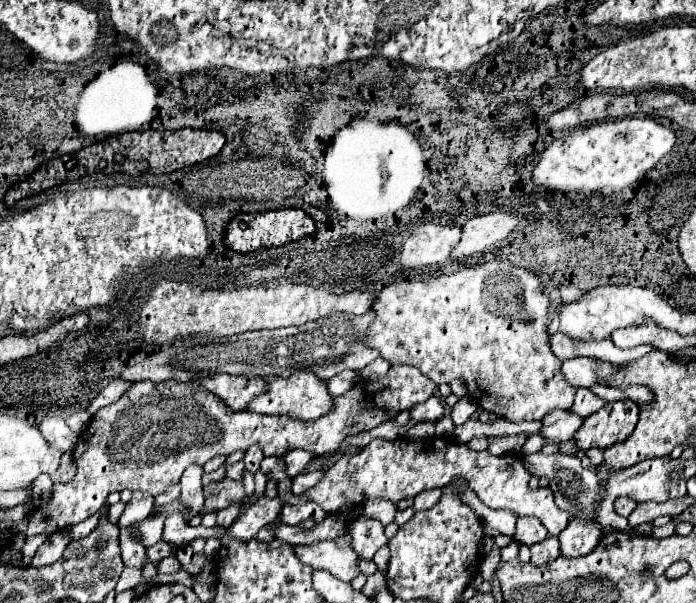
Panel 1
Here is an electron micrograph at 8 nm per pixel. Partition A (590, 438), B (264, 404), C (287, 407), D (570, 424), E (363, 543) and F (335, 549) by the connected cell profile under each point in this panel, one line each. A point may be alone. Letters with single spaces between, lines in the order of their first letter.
A
B C
D
E
F

